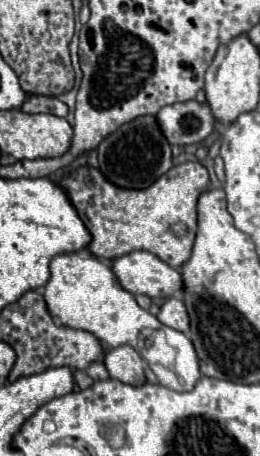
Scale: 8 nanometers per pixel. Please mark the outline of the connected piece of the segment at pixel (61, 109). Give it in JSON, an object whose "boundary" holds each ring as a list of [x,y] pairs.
{"boundary":[[[26,96],[26,102],[24,102],[22,110],[30,112],[30,114],[48,112],[48,114],[62,116],[62,118],[68,114],[68,106],[54,96]]]}

